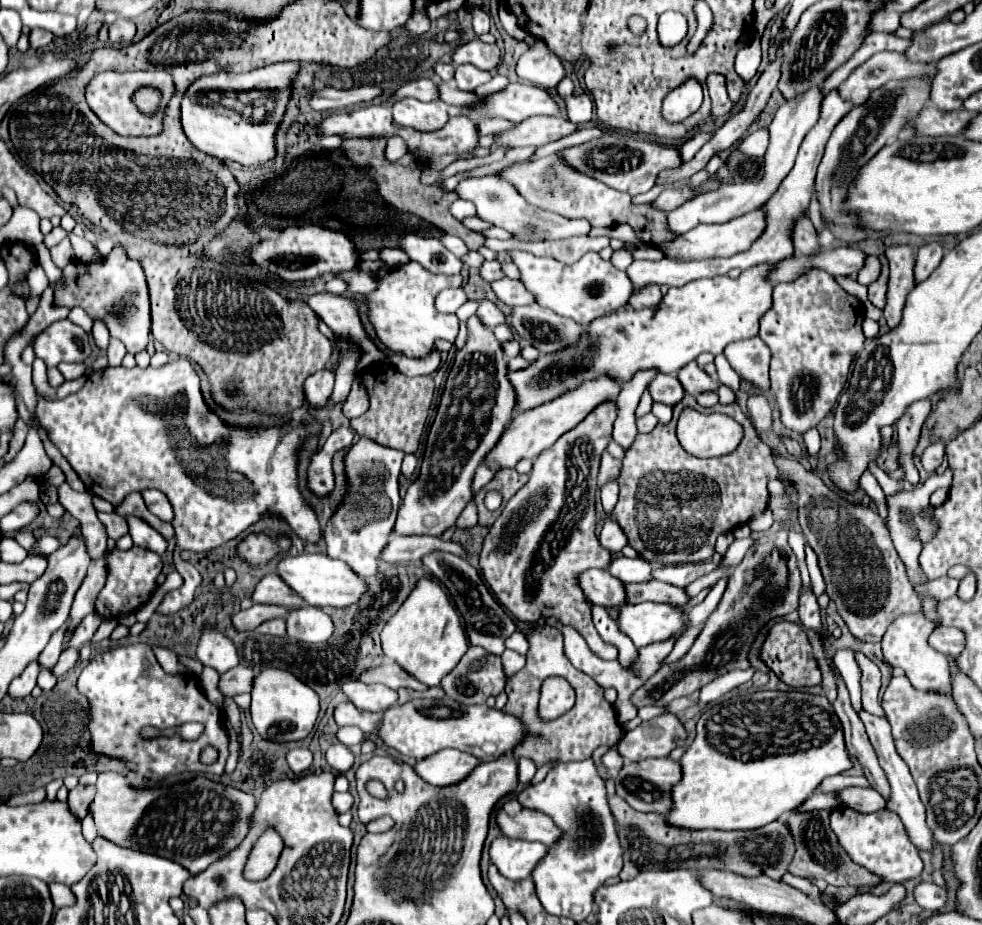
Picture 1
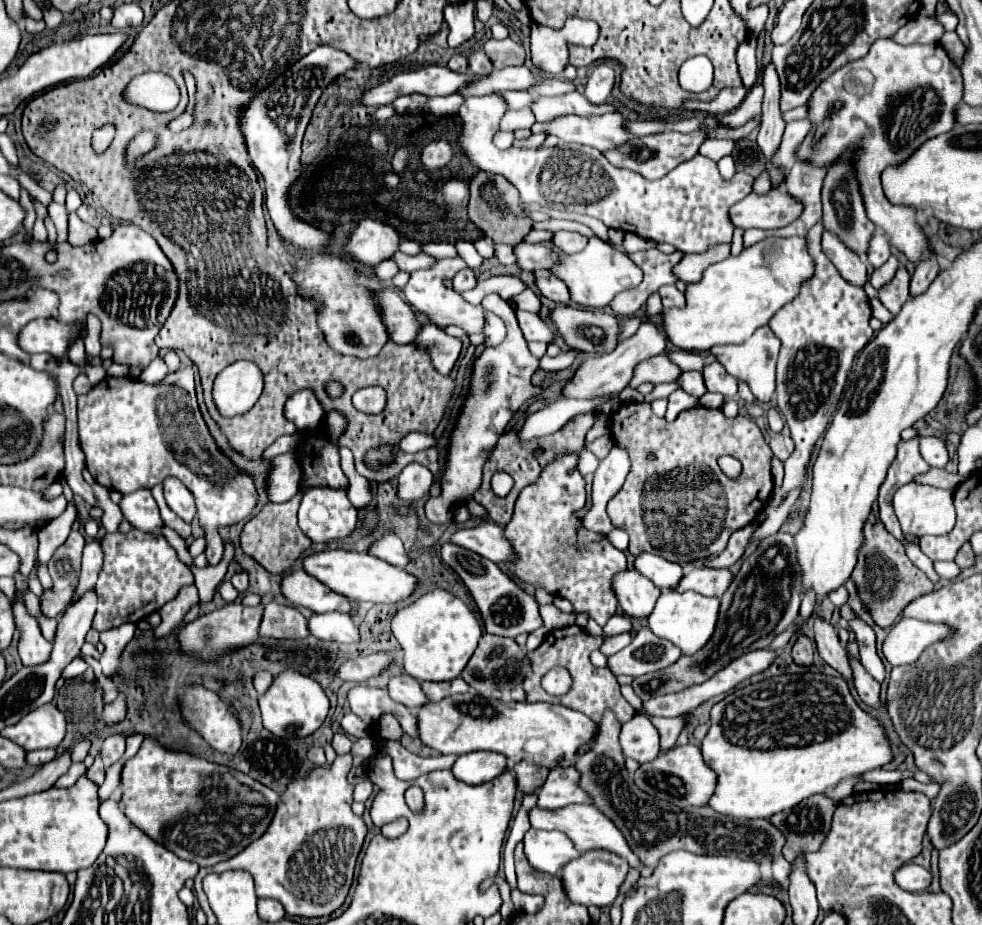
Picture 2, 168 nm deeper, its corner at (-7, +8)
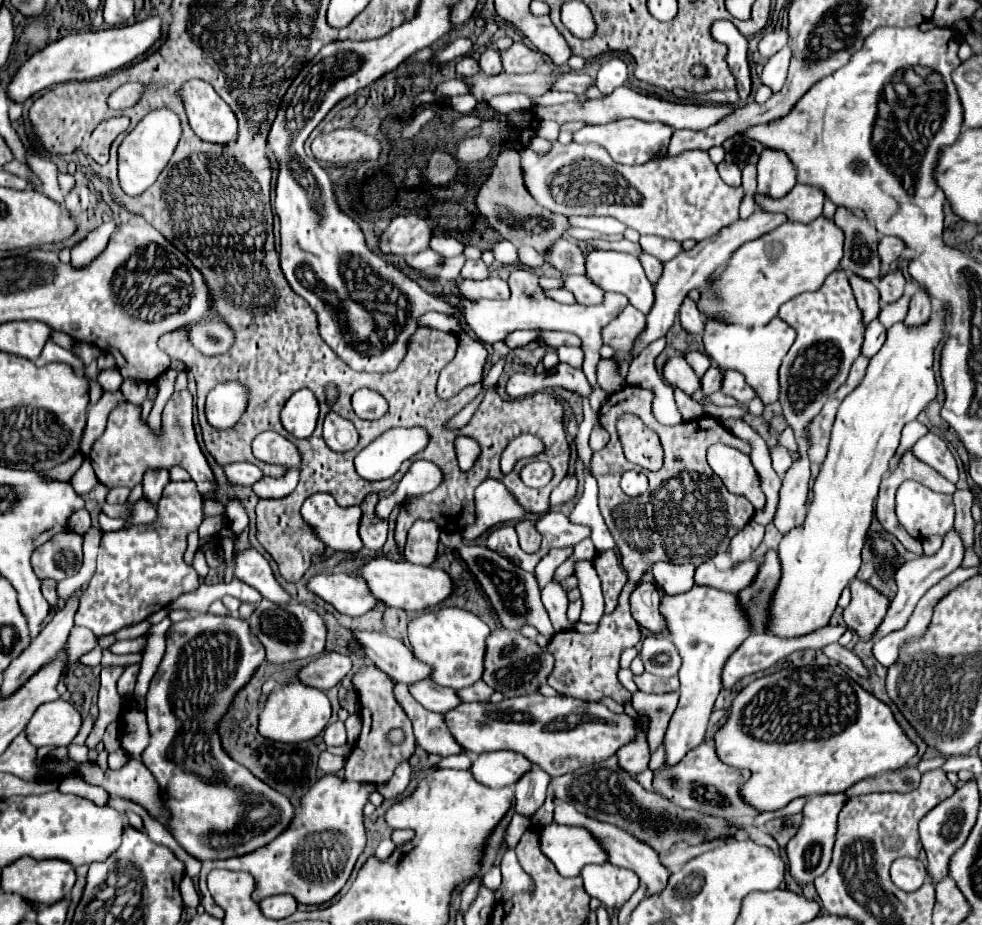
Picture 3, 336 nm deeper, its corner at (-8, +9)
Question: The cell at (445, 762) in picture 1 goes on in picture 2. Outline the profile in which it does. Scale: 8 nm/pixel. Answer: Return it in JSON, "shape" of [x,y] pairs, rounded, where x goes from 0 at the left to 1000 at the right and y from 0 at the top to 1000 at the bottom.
{"shape":[[[480,813],[465,819],[461,826],[461,837],[476,848],[494,848],[504,843],[516,832],[518,824],[512,815],[504,813]]]}

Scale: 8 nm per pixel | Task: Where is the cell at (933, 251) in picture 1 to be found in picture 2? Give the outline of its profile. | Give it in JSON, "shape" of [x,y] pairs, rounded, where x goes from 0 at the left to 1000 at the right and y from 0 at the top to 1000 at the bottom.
{"shape":[[[952,277],[936,283],[936,288],[932,290],[932,294],[928,298],[928,320],[940,318],[946,311],[946,307],[952,303],[954,296],[956,296],[956,283]]]}

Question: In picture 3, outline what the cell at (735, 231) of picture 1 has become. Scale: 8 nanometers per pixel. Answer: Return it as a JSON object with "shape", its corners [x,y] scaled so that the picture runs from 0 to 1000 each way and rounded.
{"shape":[[[813,198],[807,202],[807,206],[794,215],[778,213],[774,209],[768,211],[770,224],[774,228],[786,228],[786,230],[798,230],[802,239],[813,241],[827,241],[837,230],[839,209],[831,202]]]}

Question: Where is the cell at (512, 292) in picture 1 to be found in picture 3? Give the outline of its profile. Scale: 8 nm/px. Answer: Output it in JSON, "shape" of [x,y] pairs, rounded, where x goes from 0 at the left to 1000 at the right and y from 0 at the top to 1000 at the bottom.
{"shape":[[[578,297],[578,302],[574,304],[574,312],[578,312],[587,321],[587,328],[593,328],[593,330],[613,328],[615,315],[595,297]]]}

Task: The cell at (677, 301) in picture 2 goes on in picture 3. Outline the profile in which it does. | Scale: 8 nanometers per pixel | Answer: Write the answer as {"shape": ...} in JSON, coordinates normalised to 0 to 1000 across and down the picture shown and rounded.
{"shape":[[[699,321],[697,323],[697,330],[692,332],[692,349],[699,358],[703,360],[713,360],[717,356],[717,347],[715,347],[715,341],[711,341],[711,334],[709,334],[709,328]]]}

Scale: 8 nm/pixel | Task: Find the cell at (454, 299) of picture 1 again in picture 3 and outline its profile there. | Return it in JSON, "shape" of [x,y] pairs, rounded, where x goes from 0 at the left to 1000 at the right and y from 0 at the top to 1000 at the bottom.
{"shape":[[[487,280],[487,282],[475,282],[468,295],[470,302],[495,302],[497,299],[497,289]]]}

